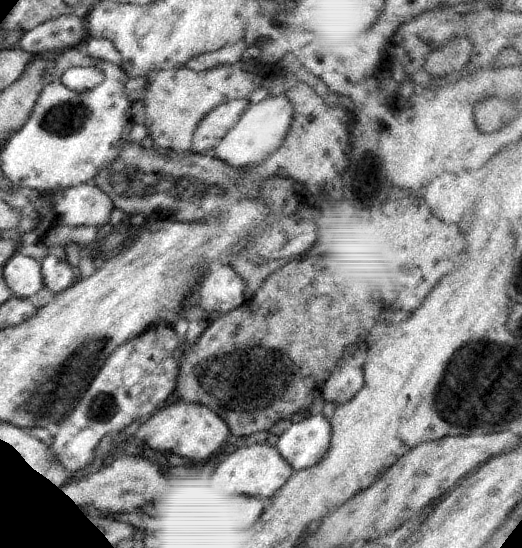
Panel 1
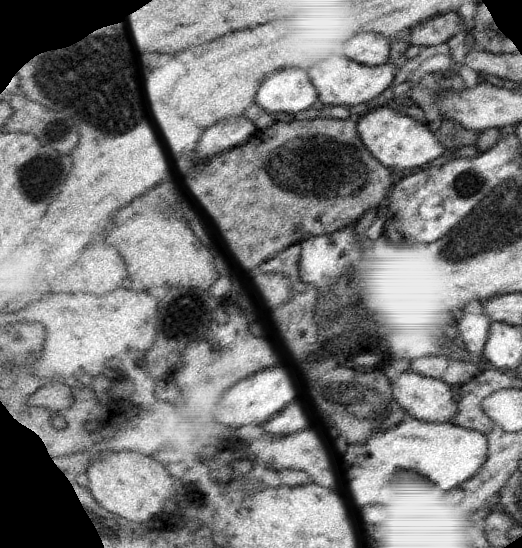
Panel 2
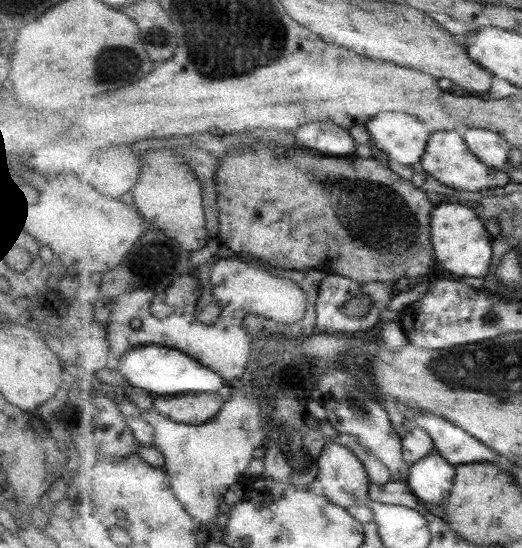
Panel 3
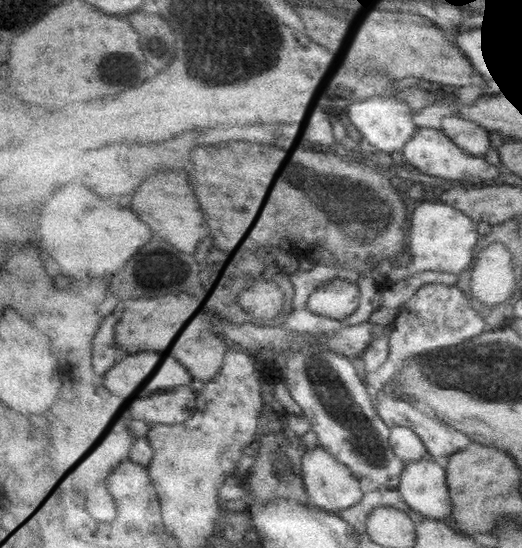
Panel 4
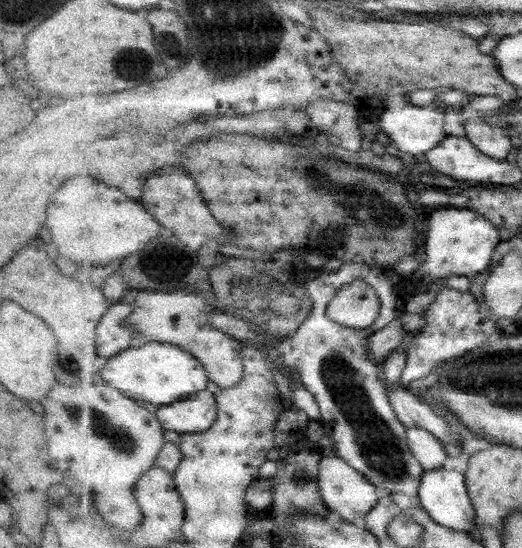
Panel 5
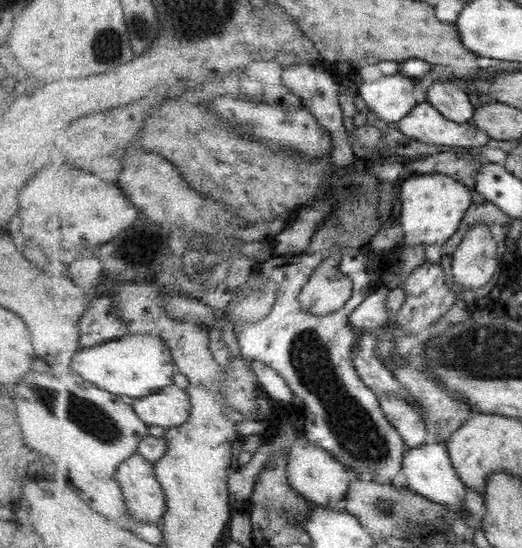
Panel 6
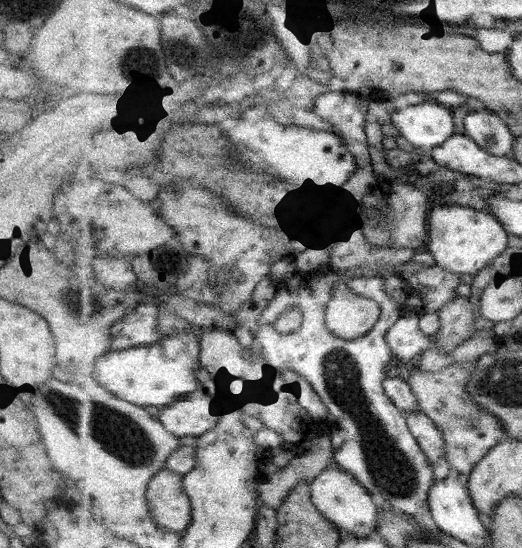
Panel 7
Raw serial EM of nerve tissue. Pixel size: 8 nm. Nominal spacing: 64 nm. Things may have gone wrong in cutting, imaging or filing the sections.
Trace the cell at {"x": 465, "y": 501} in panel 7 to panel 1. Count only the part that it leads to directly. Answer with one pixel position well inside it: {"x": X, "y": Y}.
{"x": 20, "y": 274}

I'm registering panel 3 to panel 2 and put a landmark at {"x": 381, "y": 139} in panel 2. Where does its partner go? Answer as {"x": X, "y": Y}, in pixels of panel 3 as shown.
{"x": 446, "y": 231}

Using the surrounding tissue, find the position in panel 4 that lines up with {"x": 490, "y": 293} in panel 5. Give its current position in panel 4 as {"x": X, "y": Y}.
{"x": 474, "y": 289}

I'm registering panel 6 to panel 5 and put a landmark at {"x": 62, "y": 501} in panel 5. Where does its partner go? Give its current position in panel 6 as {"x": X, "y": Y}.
{"x": 37, "y": 475}

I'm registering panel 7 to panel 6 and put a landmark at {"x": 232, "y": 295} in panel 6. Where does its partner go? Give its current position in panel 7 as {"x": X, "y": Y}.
{"x": 260, "y": 310}

